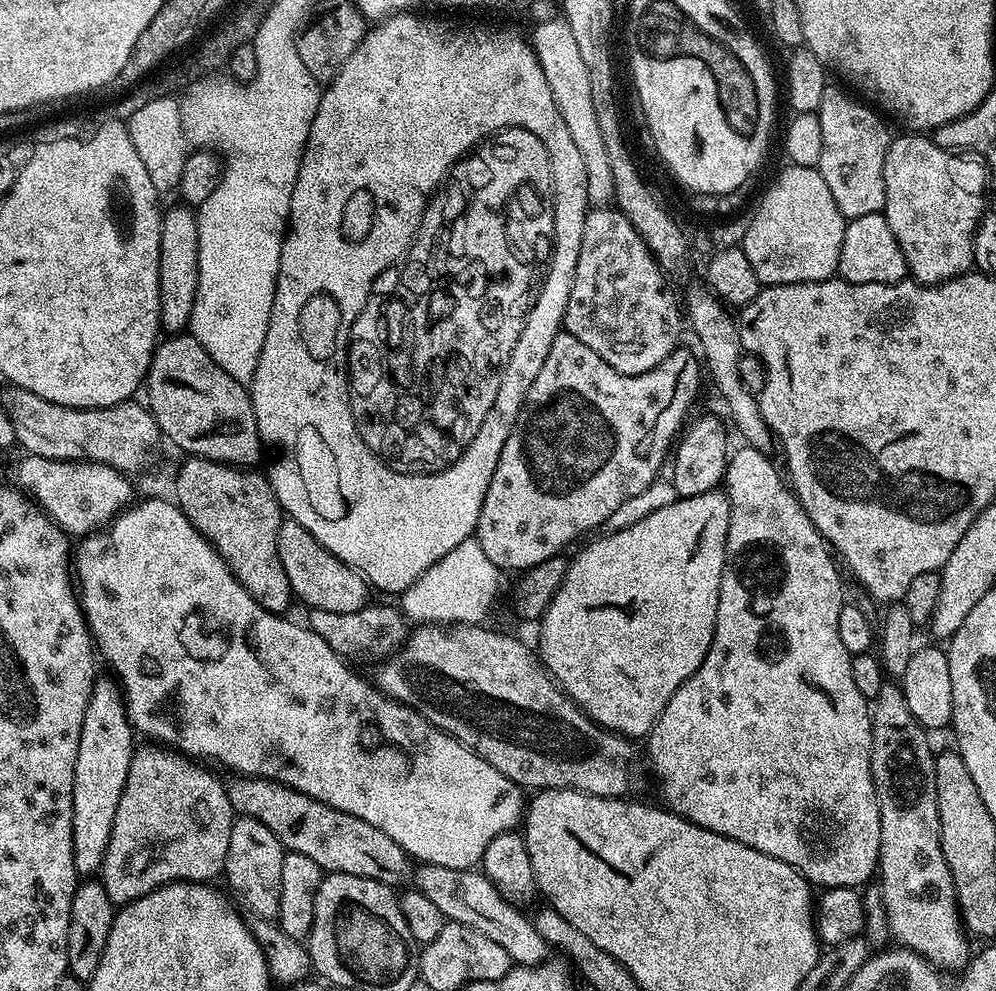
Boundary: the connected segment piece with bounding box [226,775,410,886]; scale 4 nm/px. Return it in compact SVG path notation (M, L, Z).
M241 775L232 779L236 780L228 780L226 787L234 812L262 822L262 826L274 833L285 850L306 854L306 858L318 862L325 873L354 874L358 878L370 878L389 886L397 886L407 876L409 879L408 853L398 846L398 842L394 842L394 838L390 838L390 834L382 834L378 826L370 826L370 822L354 818L354 814L339 812L337 808L318 802L297 788L279 784L276 780Z

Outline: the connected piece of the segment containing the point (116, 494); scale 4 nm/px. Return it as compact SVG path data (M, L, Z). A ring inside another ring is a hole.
M21 455L21 460L12 468L11 483L21 493L35 499L40 509L51 518L57 526L69 537L83 538L92 535L108 527L125 508L133 503L132 484L127 475L106 466L105 464L93 464L91 462L77 462L74 460L51 460L41 456Z

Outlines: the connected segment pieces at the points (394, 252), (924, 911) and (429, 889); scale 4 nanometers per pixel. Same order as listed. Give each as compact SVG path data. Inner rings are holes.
M412 12L389 16L387 20L377 23L369 31L358 46L358 50L350 54L350 58L340 67L338 74L333 80L327 81L326 87L321 91L318 114L312 116L310 138L304 147L298 178L294 182L294 194L290 198L288 231L284 233L284 245L278 262L274 306L270 306L270 326L266 330L266 342L262 342L262 354L258 354L258 370L254 370L250 395L254 406L254 418L258 422L261 445L267 451L269 448L270 451L276 452L268 464L266 475L287 519L296 520L302 526L306 526L306 530L310 530L312 537L327 552L334 554L334 558L338 558L343 564L360 573L375 591L377 588L380 592L393 592L393 594L404 592L423 572L430 570L430 566L434 566L438 558L450 554L454 546L458 546L475 533L478 514L482 510L482 502L486 498L490 478L494 478L494 470L498 470L498 458L502 458L502 446L506 446L506 438L510 438L510 430L514 430L514 422L518 422L518 414L524 410L526 394L530 394L530 386L534 386L534 378L538 378L542 365L546 363L546 354L550 354L550 346L554 346L554 338L563 329L566 306L570 302L570 286L574 286L574 270L578 266L578 250L582 250L582 230L586 230L589 211L590 201L586 190L586 168L585 163L582 162L582 153L575 145L574 137L570 135L570 129L566 126L566 121L554 102L554 94L550 94L550 82L546 82L546 74L542 74L542 66L536 57L535 48L512 28L455 28L452 24L435 24L432 20L423 20L420 14ZM505 128L525 128L527 132L540 140L541 148L550 158L554 193L552 259L546 265L542 283L534 296L534 303L527 315L523 317L524 325L520 329L520 337L510 350L508 364L501 374L498 394L495 394L492 404L488 405L488 412L481 420L478 434L474 434L470 446L466 446L464 453L449 468L441 468L439 472L431 474L397 472L368 449L366 442L360 437L360 431L356 428L348 374L348 341L352 334L352 323L356 321L358 314L364 311L373 295L374 282L391 269L388 267L392 263L396 264L405 255L416 239L416 231L421 227L429 201L432 200L437 189L449 179L452 169L457 167L481 141L497 132L503 132Z
M885 682L878 690L878 698L871 701L870 711L872 713L870 770L882 822L878 887L882 894L882 902L886 906L888 931L891 939L899 947L909 948L914 954L930 961L935 968L963 969L970 959L970 951L968 952L970 936L960 919L954 878L942 854L938 798L934 778L936 756L934 751L932 752L931 742L928 741L929 733L916 721L914 714L910 714L910 706L906 706L904 689L899 683Z
M425 864L415 869L414 880L416 876L415 887L438 910L442 910L445 921L453 920L459 924L470 926L478 930L478 934L486 934L486 938L498 942L506 954L510 954L513 965L531 966L534 964L543 964L549 959L550 949L548 944L538 934L535 923L528 920L519 912L517 905L511 900L505 900L501 892L498 891L480 870L454 870L446 866L434 866Z

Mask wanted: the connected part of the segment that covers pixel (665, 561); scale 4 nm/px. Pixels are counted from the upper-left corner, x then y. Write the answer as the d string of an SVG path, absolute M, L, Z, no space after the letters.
M723 490L707 492L706 494L676 499L672 505L655 510L654 513L647 515L642 521L629 528L600 534L597 540L590 541L576 557L571 557L568 560L564 581L558 586L550 606L538 621L538 627L540 627L538 655L552 679L556 681L559 687L563 688L568 697L594 723L601 724L603 728L608 728L618 736L647 737L656 724L656 719L662 714L662 710L666 710L666 702L670 702L670 698L674 698L676 691L696 673L698 666L702 666L702 662L710 650L710 642L714 638L714 630L716 629L718 598L722 586L722 574L726 567L724 551L728 541L729 526L730 502L728 501L728 493Z

